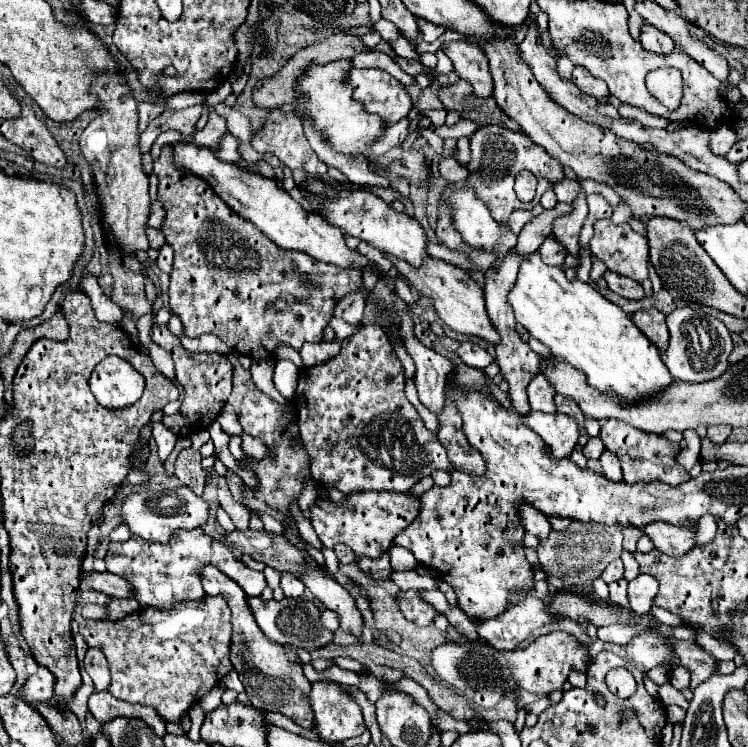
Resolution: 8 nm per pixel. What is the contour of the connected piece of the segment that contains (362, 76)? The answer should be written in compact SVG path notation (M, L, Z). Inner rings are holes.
M352 67L348 71L346 83L354 89L354 99L358 103L362 103L364 111L376 113L382 119L384 127L404 119L408 115L408 111L412 109L412 101L410 101L406 89L404 89L404 85L400 85L400 81L396 81L392 75L388 75L382 69L354 69Z

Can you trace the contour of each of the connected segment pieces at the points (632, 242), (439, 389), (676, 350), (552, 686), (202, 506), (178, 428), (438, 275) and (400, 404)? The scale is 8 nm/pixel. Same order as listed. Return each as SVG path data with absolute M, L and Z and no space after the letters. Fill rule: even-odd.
M610 219L596 221L590 251L602 259L610 271L626 275L638 283L648 277L646 237L632 231L628 223L614 225Z
M392 293L392 301L394 311L400 317L400 331L404 331L404 347L416 363L414 381L418 387L418 397L432 413L438 413L444 405L444 387L446 377L452 371L452 363L420 343L414 333L414 319L408 313L406 301L400 299L398 293Z
M680 307L666 317L666 325L670 329L670 345L664 353L664 363L676 381L704 383L720 377L728 369L732 339L728 327L720 319L712 317L704 309Z
M552 631L552 633L540 635L526 649L518 649L518 651L496 651L484 639L480 639L480 643L444 643L444 645L432 649L430 659L432 659L432 667L434 667L436 675L442 679L444 685L456 689L460 695L464 695L468 701L472 701L474 705L480 705L480 707L496 707L504 695L512 693L512 687L518 687L516 691L528 691L528 693L546 697L552 691L562 689L562 685L568 679L572 669L578 673L586 673L588 665L592 663L586 643L578 641L578 637L574 637L566 631Z
M140 487L138 491L130 493L122 501L122 523L130 529L132 535L140 535L144 541L150 543L168 543L170 535L178 529L196 529L206 523L208 505L202 497L196 497L188 487L166 489L166 491L150 491Z
M154 325L150 337L156 345L160 345L162 349L166 349L172 355L174 365L176 365L176 381L180 381L180 385L184 387L182 407L178 409L182 415L178 415L178 413L164 415L162 425L168 427L170 431L174 431L178 437L188 437L192 433L208 429L212 425L212 411L220 415L224 401L232 393L232 373L234 373L232 363L228 361L226 355L220 355L220 353L202 353L200 355L200 353L186 351L182 347L180 339L174 333L170 333L166 325ZM192 377L194 377L194 381L192 381ZM184 415L190 417L190 423L188 423L188 419L184 419Z
M390 257L388 259L394 263L394 267L398 267L400 275L406 277L412 287L418 289L418 293L426 295L426 297L432 297L434 299L434 309L438 313L438 317L454 331L458 333L464 333L464 335L476 335L476 337L482 337L490 343L500 343L500 335L496 335L496 327L492 327L492 321L488 319L486 315L486 307L484 307L484 291L482 287L470 277L468 271L456 267L456 265L448 265L446 261L440 261L440 259L432 259L432 257L426 257L422 267L416 269L412 265L408 265L406 261L402 259L396 259L396 257Z
M380 323L364 325L354 337L342 341L340 353L316 367L302 369L298 389L300 437L312 457L312 477L324 489L338 489L344 495L356 491L400 491L406 493L422 477L436 469L452 471L446 451L424 427L418 411L404 395L404 367L392 351Z

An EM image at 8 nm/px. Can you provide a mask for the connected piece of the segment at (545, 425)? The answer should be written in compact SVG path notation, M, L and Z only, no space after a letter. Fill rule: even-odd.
M530 411L524 417L524 423L542 437L542 441L556 459L568 457L574 451L580 437L580 427L576 419L564 413Z

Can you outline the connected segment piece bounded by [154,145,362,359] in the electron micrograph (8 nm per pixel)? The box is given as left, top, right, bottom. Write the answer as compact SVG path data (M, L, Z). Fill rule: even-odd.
M164 145L160 159L154 163L154 175L158 177L158 201L162 203L166 215L164 215L164 225L162 225L162 233L166 237L166 243L174 249L174 267L172 267L172 275L170 275L170 309L172 313L180 315L184 329L188 329L188 337L200 337L202 333L212 333L216 337L220 337L232 351L240 353L240 355L248 355L254 359L272 359L274 357L274 349L278 343L286 343L292 345L296 351L300 351L300 347L304 343L320 343L322 341L322 329L328 325L330 317L332 317L332 309L338 303L340 297L344 297L346 293L356 291L362 285L362 271L356 271L356 267L332 267L330 263L320 263L316 259L312 259L310 255L304 255L302 251L290 251L290 249L280 249L276 247L276 243L272 243L262 231L256 231L256 227L252 223L248 223L246 219L242 219L240 215L236 215L226 203L222 203L220 199L216 199L216 193L212 191L212 187L208 187L208 183L204 183L200 177L190 175L186 171L180 171L172 159L172 147ZM308 273L310 279L318 285L316 291L304 291L302 283L300 283L300 275Z

